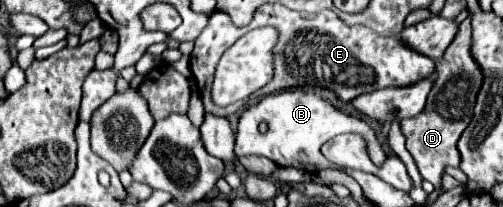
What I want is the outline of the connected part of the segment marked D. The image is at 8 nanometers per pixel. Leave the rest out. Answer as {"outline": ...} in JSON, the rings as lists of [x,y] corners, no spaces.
{"outline":[[[467,16],[455,34],[455,40],[447,46],[443,58],[435,60],[435,82],[427,96],[427,104],[423,112],[411,120],[401,122],[401,132],[407,140],[407,150],[415,158],[415,164],[425,180],[429,180],[435,190],[441,190],[441,179],[445,166],[459,166],[461,154],[457,150],[457,140],[471,122],[475,96],[483,82],[483,74],[479,74],[479,66],[469,52],[471,42],[471,16]]]}

